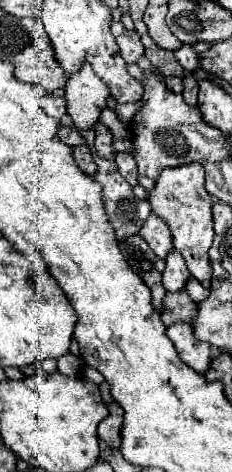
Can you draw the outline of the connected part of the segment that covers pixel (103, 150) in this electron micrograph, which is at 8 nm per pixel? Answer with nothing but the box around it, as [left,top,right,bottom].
[94,122,114,160]

